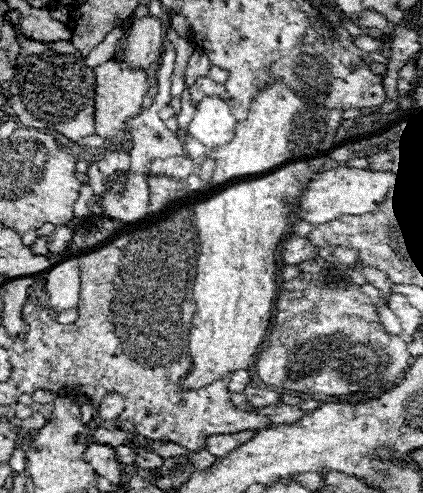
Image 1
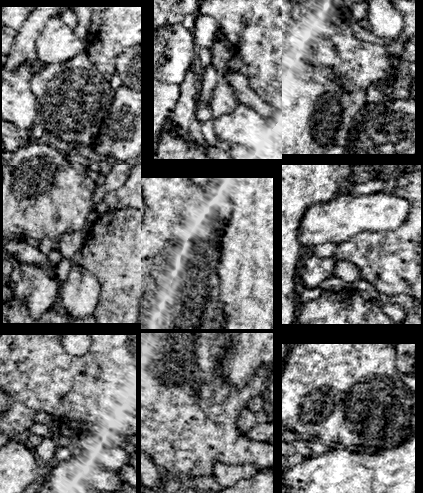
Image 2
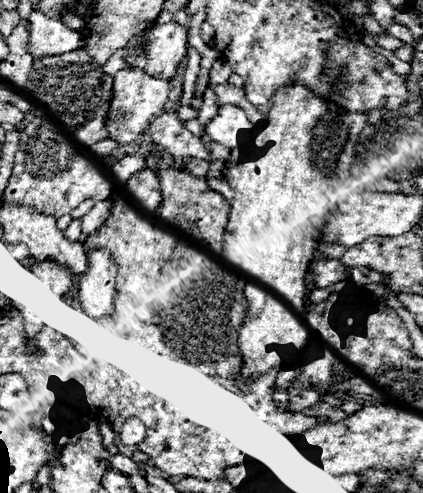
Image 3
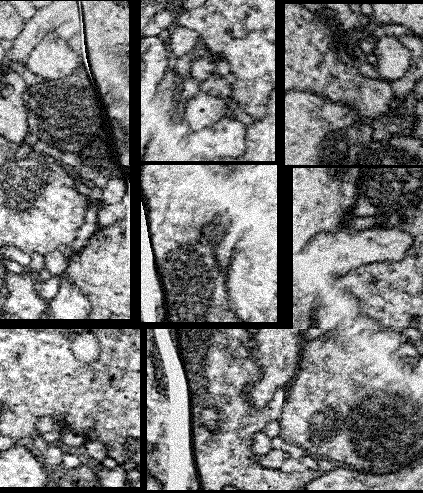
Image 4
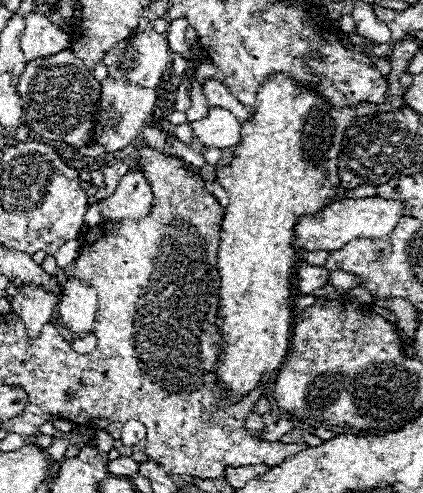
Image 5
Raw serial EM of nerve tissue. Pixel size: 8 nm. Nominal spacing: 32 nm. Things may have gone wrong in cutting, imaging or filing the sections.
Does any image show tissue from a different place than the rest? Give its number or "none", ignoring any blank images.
none

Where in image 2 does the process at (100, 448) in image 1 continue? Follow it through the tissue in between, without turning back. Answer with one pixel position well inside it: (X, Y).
(105, 481)

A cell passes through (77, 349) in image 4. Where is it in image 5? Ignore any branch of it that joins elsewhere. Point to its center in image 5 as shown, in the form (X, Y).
(81, 347)

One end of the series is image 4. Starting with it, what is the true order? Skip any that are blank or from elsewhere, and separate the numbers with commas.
4, 2, 5, 3, 1

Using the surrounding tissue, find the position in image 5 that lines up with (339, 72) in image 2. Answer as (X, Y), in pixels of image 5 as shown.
(328, 84)

